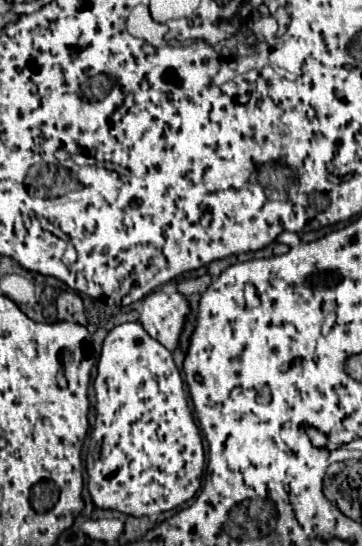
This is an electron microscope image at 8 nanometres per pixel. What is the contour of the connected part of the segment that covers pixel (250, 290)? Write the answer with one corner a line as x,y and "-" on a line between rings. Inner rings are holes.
246,282
246,286
244,286
244,308
252,310
252,308
258,308
258,306
260,306
260,298
256,294
256,286

